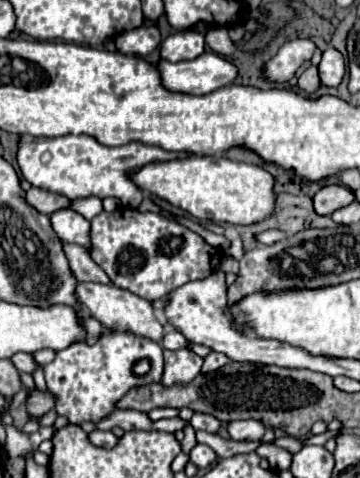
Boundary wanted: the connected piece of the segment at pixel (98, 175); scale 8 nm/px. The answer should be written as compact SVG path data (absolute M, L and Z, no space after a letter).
M88 135L34 139L30 143L20 143L18 149L20 171L24 179L30 181L34 187L50 189L52 193L66 193L66 197L70 199L118 197L124 207L132 207L132 209L136 209L142 203L144 193L130 177L148 163L162 163L184 157L190 157L190 153L172 153L138 141L120 147L108 147Z

